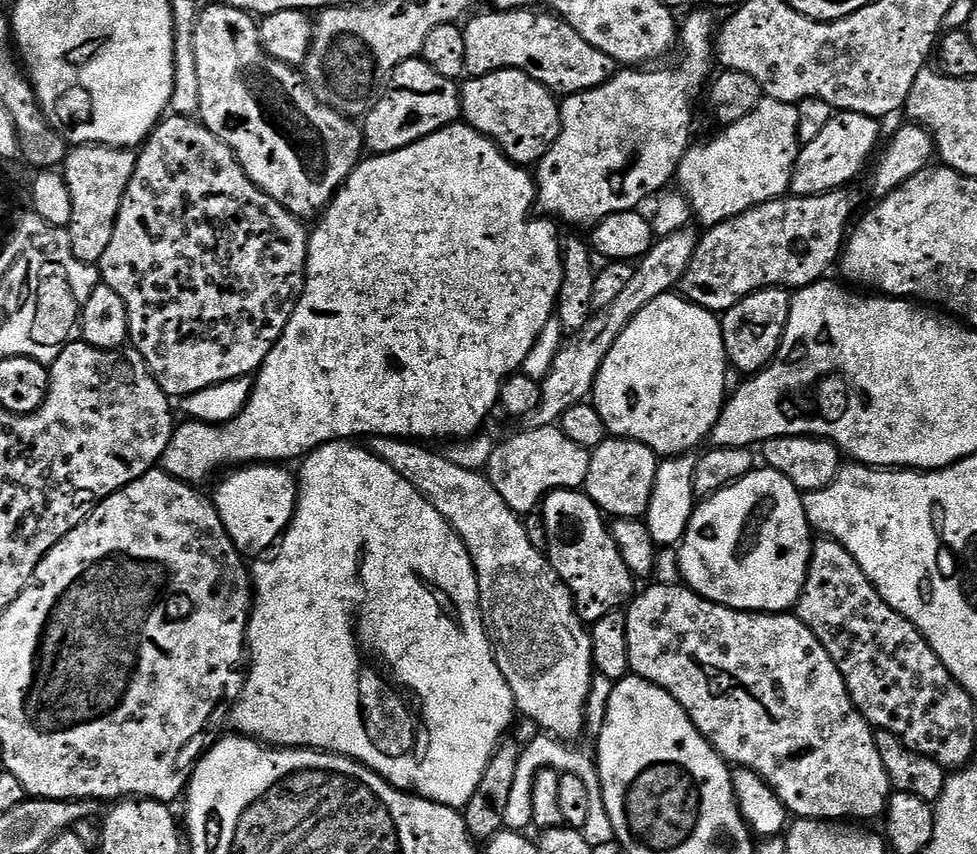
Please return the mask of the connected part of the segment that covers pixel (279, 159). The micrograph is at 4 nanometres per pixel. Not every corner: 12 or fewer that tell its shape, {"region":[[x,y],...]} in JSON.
{"region":[[196,16],[199,119],[295,216],[319,217],[361,125],[268,56],[259,23]]}

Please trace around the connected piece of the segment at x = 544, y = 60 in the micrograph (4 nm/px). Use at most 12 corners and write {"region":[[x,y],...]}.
{"region":[[488,10],[463,25],[467,75],[513,68],[560,98],[616,75],[559,16]]}

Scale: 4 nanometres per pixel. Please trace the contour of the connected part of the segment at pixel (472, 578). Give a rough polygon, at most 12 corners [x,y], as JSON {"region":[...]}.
{"region":[[356,442],[251,565],[241,736],[464,809],[514,717],[464,541]]}

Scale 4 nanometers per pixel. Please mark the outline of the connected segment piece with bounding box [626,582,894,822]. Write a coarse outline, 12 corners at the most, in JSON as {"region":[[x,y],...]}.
{"region":[[683,583],[626,608],[669,692],[793,817],[864,822],[894,789],[799,616]]}

